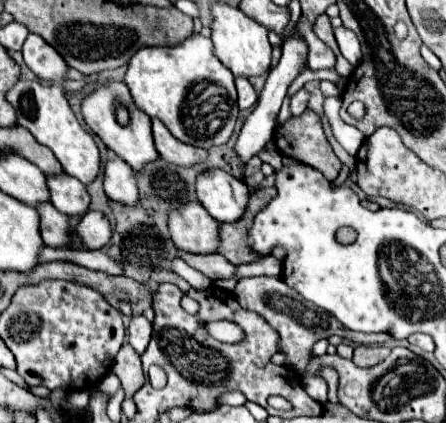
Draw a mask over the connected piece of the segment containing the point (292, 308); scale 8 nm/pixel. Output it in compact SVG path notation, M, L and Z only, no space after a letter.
M252 277L252 279L240 279L236 283L236 289L232 291L234 299L244 307L258 315L262 315L278 333L280 333L280 351L286 353L286 365L290 365L294 371L302 373L306 369L306 361L310 361L314 355L310 353L312 345L318 339L326 339L330 335L340 335L350 341L362 343L362 345L384 345L390 343L394 337L390 333L358 333L346 329L332 313L326 313L324 309L318 309L316 305L310 305L296 289L290 289L280 277Z

